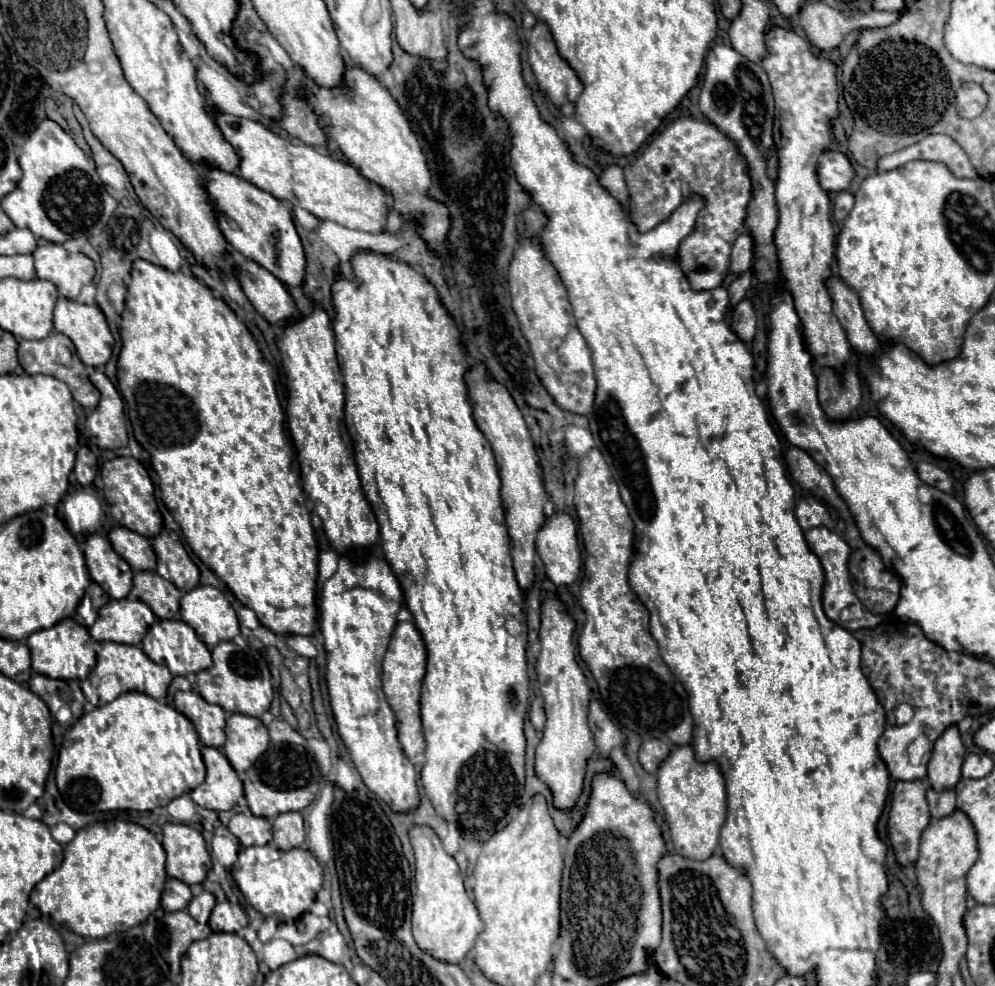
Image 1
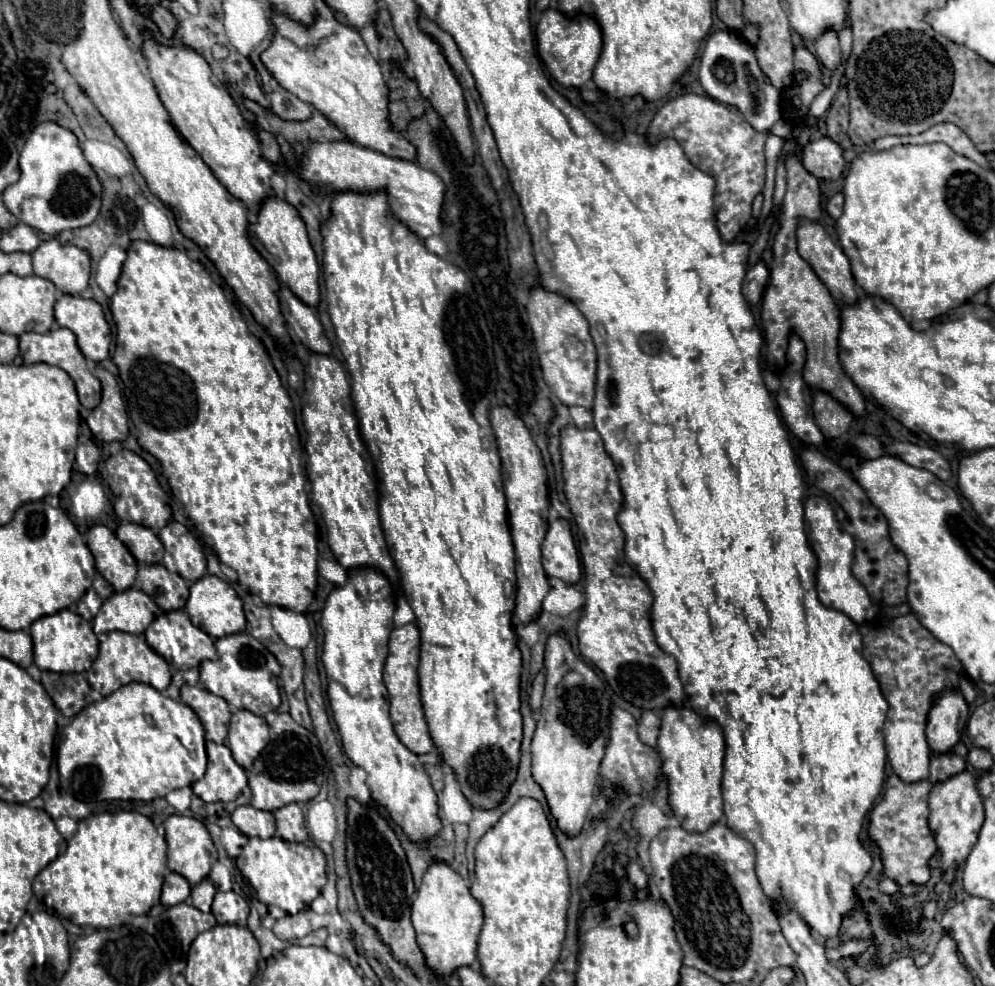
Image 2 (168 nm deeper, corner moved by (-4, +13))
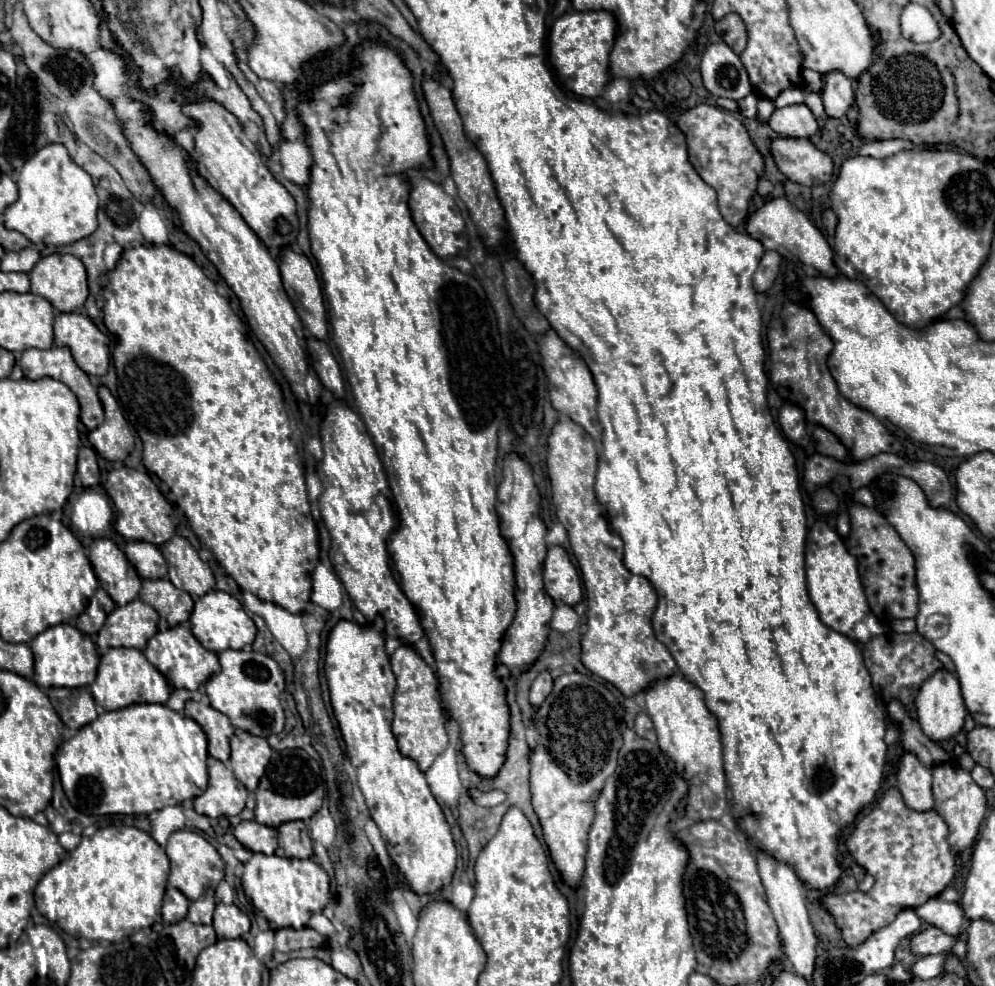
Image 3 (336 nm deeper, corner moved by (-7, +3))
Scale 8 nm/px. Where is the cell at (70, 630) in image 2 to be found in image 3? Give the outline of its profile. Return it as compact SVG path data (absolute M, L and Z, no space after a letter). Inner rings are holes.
M72 624L50 626L32 640L30 648L34 652L34 682L40 688L52 688L52 686L80 688L92 684L96 678L96 668L98 668L96 644L88 634L82 634Z

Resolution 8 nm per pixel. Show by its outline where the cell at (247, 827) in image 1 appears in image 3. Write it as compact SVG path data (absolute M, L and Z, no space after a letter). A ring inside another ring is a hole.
M240 822L234 828L234 836L238 842L242 842L244 848L252 852L262 852L262 854L274 854L278 848L278 832L276 828L258 824L258 822Z

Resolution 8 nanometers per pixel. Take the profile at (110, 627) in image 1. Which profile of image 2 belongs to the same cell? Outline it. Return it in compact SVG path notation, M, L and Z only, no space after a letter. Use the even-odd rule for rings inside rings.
M141 590L115 592L109 600L103 602L99 614L93 618L95 634L101 632L129 632L143 634L145 628L153 622L155 602Z

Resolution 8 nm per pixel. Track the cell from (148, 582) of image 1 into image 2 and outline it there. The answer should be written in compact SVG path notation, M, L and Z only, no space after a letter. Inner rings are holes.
M139 564L135 588L141 588L141 592L151 596L165 612L183 610L189 598L187 582L163 564Z

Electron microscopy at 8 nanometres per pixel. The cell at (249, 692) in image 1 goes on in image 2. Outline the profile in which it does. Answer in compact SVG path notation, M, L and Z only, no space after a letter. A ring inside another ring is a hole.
M231 634L215 640L219 660L199 666L201 670L201 684L215 696L223 698L233 710L247 710L257 716L265 716L273 712L281 704L277 676L267 666L279 666L279 662L267 652L267 648L249 634Z

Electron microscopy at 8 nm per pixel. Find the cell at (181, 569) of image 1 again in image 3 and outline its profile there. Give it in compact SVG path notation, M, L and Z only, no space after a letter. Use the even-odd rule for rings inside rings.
M174 536L164 546L160 546L168 566L168 579L178 589L192 594L192 598L200 598L214 588L214 574L206 562L200 560L198 552L192 544Z

